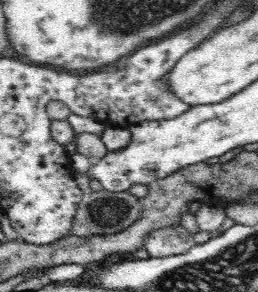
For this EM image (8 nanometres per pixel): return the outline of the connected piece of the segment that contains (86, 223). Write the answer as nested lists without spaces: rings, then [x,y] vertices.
[[[84,191],[69,235],[113,235],[129,228],[142,213],[140,200],[127,191]]]

